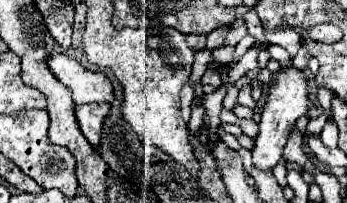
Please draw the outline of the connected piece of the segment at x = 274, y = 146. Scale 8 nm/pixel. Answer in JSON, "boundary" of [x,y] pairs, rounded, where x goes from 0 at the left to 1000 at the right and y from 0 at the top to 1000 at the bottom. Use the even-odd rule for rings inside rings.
{"boundary":[[[818,335],[790,355],[790,424],[772,433],[772,502],[761,512],[755,542],[755,591],[749,591],[749,650],[732,690],[732,729],[726,729],[726,798],[738,828],[749,837],[784,837],[807,778],[813,778],[813,739],[830,700],[830,660],[841,640],[841,621],[853,611],[859,571],[888,552],[888,433],[882,433],[882,374],[870,345],[853,335]]]}

